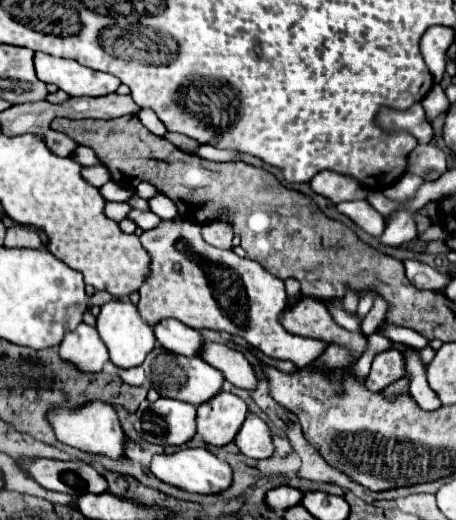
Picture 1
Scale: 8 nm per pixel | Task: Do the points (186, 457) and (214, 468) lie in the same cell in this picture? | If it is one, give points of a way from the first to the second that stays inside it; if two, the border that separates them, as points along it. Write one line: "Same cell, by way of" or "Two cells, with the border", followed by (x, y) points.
Same cell, by way of (188, 455)

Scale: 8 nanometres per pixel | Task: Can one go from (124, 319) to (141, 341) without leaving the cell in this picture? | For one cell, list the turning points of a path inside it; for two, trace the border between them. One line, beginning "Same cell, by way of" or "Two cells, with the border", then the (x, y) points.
Same cell, by way of (130, 332)

